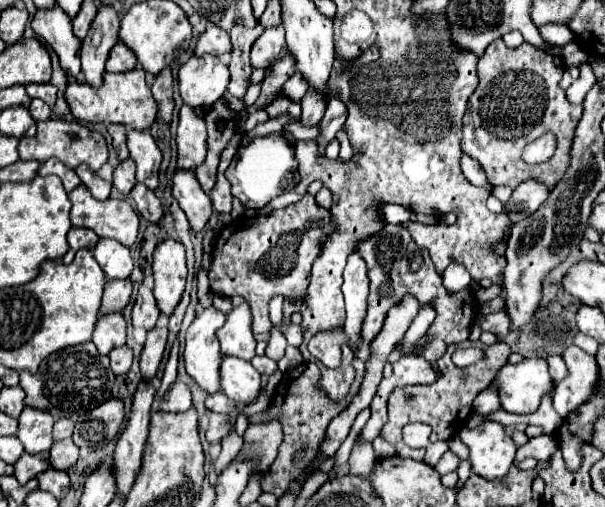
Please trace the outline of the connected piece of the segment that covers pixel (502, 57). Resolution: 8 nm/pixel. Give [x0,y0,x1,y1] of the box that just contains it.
[463,39,583,192]

